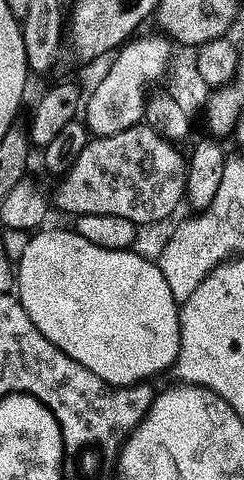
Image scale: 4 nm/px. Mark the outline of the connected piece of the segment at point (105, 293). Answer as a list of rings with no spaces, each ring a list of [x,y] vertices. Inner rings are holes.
[[[47,230],[37,233],[31,239],[25,255],[18,263],[18,290],[20,286],[18,297],[26,308],[30,320],[34,320],[38,332],[42,332],[42,336],[46,336],[46,340],[50,340],[50,344],[54,344],[62,352],[66,352],[66,356],[70,356],[75,362],[82,364],[82,368],[94,372],[94,376],[98,376],[103,382],[111,386],[135,387],[151,383],[153,381],[151,378],[156,378],[159,374],[166,373],[167,370],[169,373],[175,367],[180,355],[181,307],[174,300],[174,292],[170,292],[170,284],[166,284],[166,276],[162,276],[159,265],[155,261],[147,262],[142,255],[136,254],[137,252],[132,250],[98,248],[94,244],[90,244],[90,240],[86,240],[79,232],[72,231],[71,234],[68,230]]]

